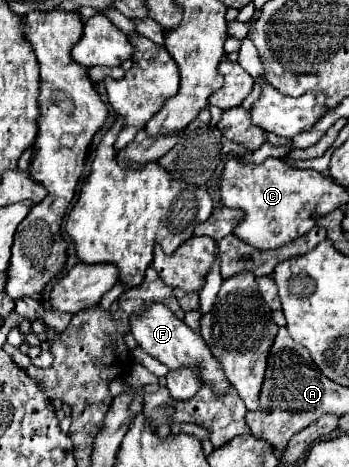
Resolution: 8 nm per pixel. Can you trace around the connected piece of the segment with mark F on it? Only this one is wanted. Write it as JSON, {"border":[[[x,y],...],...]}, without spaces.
{"border":[[[151,303],[151,305],[145,307],[145,315],[131,315],[129,323],[131,323],[131,333],[135,335],[135,341],[143,347],[143,351],[147,351],[151,357],[159,359],[169,369],[199,365],[203,381],[213,385],[217,393],[223,393],[223,391],[229,389],[229,381],[225,379],[225,375],[221,371],[221,365],[211,355],[205,341],[197,333],[193,333],[179,317],[175,317],[173,311],[167,305]]]}

